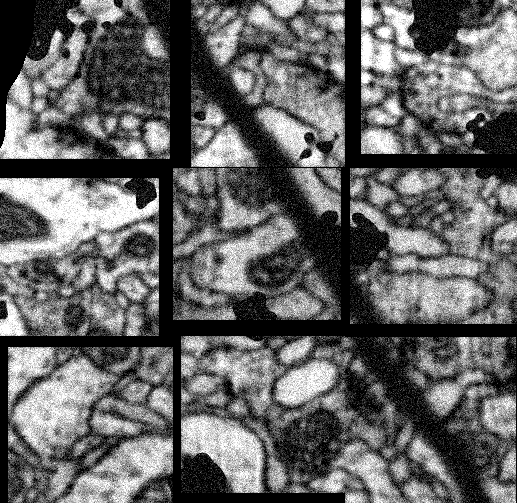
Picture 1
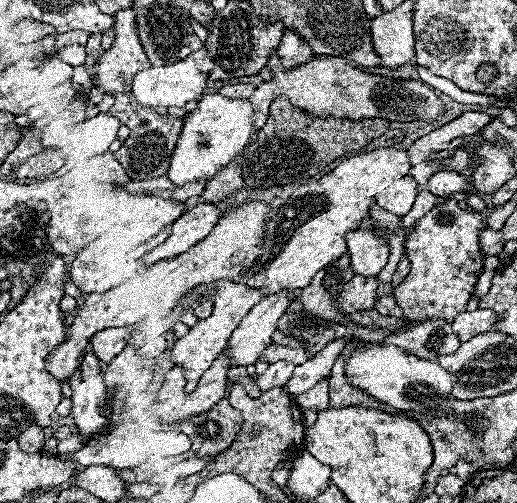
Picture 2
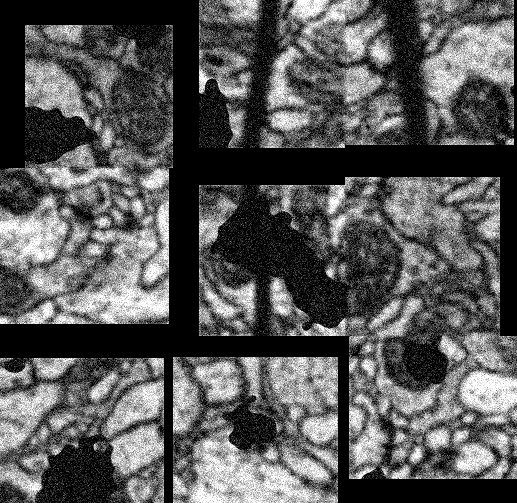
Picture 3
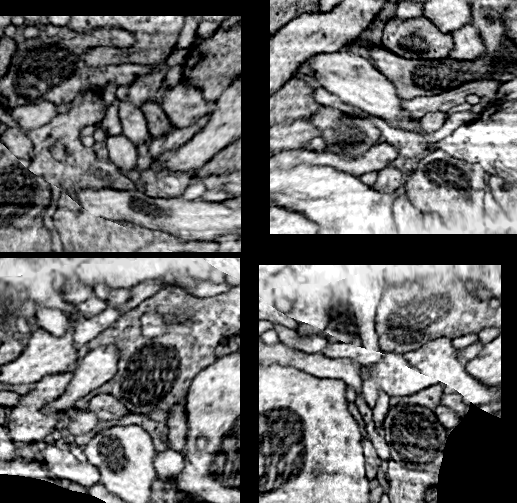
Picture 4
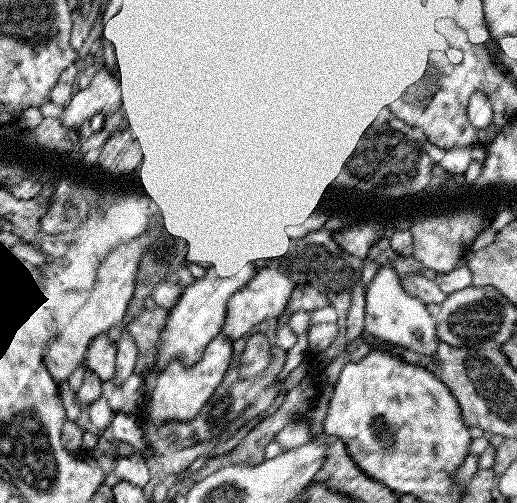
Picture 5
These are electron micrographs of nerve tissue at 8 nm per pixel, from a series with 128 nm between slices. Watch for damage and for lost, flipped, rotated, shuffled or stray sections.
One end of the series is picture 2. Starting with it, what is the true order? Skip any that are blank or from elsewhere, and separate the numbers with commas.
2, 5, 3, 4, 1

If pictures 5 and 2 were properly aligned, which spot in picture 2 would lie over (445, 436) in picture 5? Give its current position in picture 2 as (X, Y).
(420, 472)

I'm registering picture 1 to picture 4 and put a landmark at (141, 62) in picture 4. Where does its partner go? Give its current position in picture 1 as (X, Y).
(431, 125)

